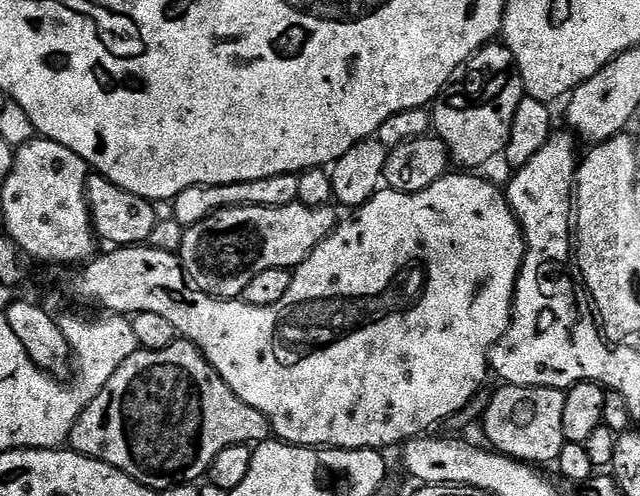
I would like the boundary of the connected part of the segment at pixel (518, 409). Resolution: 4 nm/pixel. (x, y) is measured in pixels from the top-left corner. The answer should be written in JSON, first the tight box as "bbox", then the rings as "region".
{"bbox":[483,384,567,466],"region":[[[505,384],[492,397],[488,397],[483,425],[485,424],[485,436],[488,447],[494,452],[500,452],[503,456],[509,456],[512,460],[520,460],[530,466],[552,465],[567,443],[563,434],[563,402],[565,392],[559,388],[524,388],[514,384]]]}

